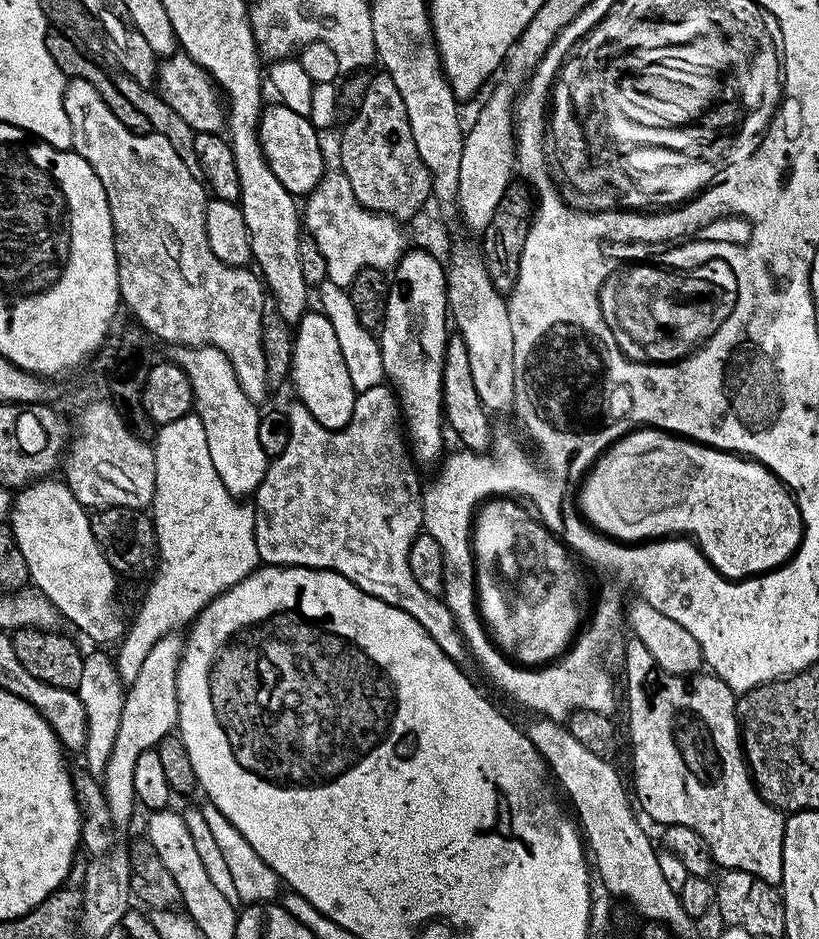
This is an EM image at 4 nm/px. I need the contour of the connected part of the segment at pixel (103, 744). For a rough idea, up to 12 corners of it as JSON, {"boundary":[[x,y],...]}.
{"boundary":[[88,652],[75,692],[86,710],[84,768],[103,777],[124,705],[111,655]]}

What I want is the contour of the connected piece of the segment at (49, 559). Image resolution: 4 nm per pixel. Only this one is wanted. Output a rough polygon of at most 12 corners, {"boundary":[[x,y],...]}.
{"boundary":[[60,478],[10,523],[29,581],[98,646],[126,631],[117,575]]}

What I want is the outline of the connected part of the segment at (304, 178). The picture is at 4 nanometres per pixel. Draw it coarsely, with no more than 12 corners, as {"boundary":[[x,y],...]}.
{"boundary":[[281,102],[260,113],[262,154],[297,198],[324,177],[321,133]]}

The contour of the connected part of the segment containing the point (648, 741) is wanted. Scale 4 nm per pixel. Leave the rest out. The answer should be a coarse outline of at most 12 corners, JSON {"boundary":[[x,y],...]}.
{"boundary":[[624,648],[634,800],[721,869],[779,885],[764,801],[720,674]]}

